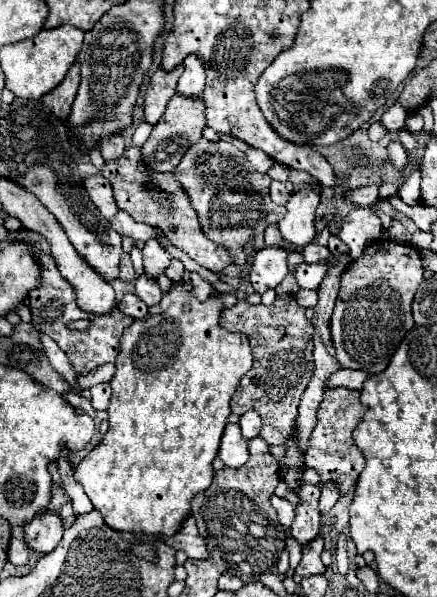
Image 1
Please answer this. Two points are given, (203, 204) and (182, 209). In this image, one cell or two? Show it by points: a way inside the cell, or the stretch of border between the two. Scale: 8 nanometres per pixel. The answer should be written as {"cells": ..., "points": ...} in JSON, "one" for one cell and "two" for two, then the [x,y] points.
{"cells":"two","points":[[173,172],[177,183],[180,183],[181,187],[184,187],[184,190],[187,192],[188,198],[200,219],[204,234],[210,240],[217,242]]}

